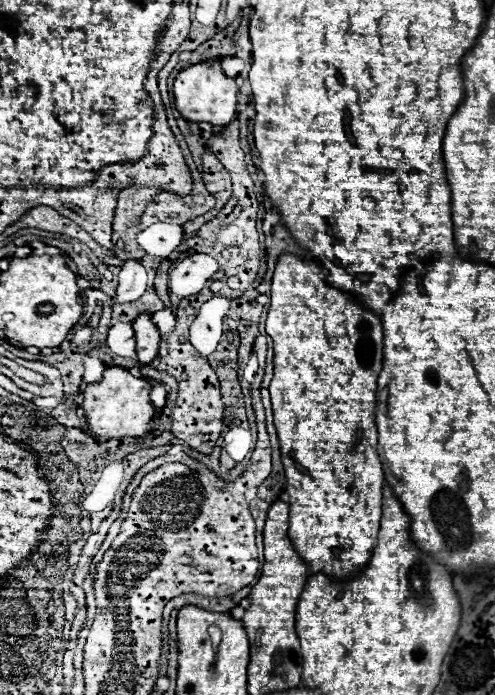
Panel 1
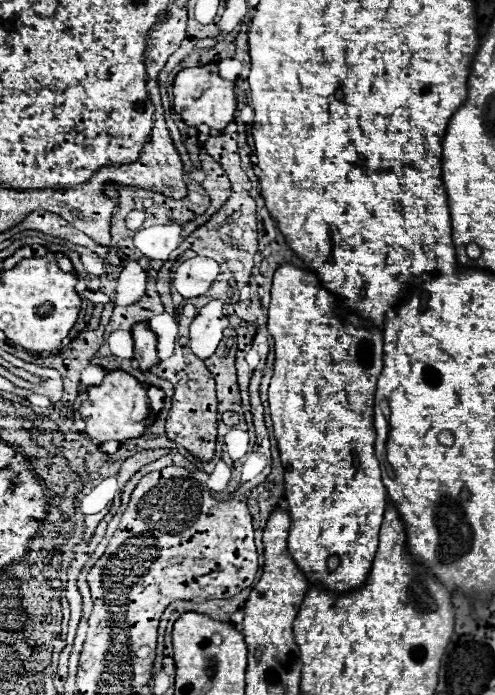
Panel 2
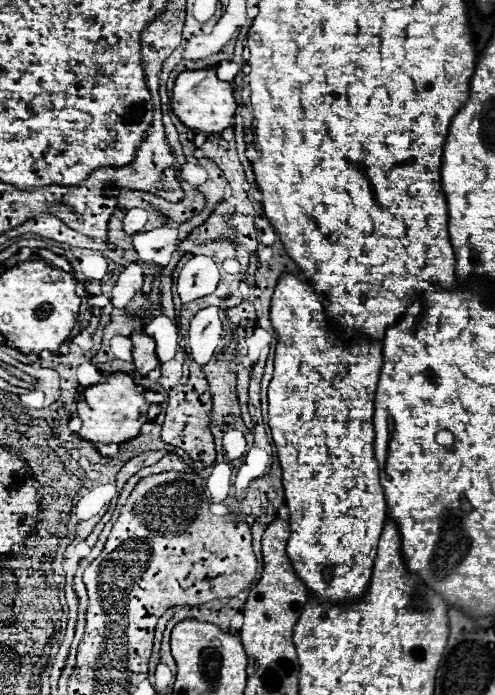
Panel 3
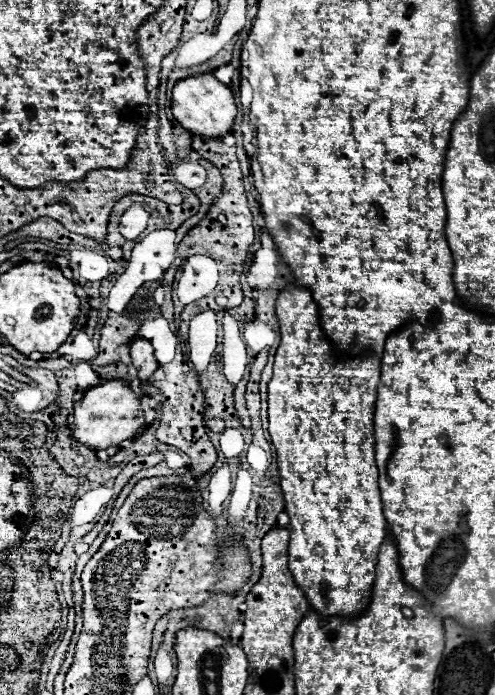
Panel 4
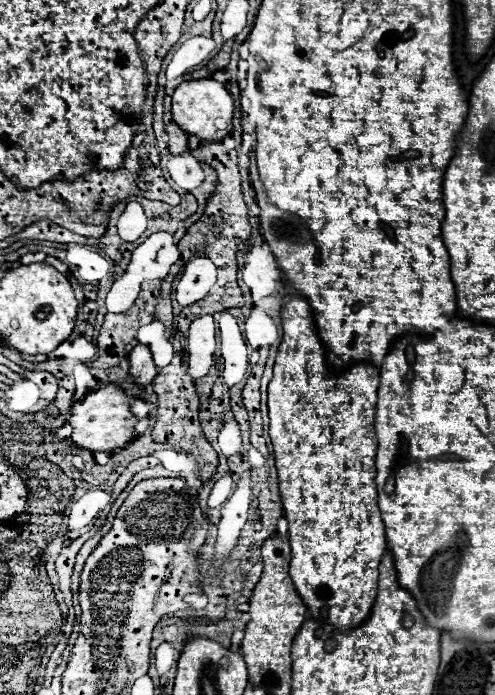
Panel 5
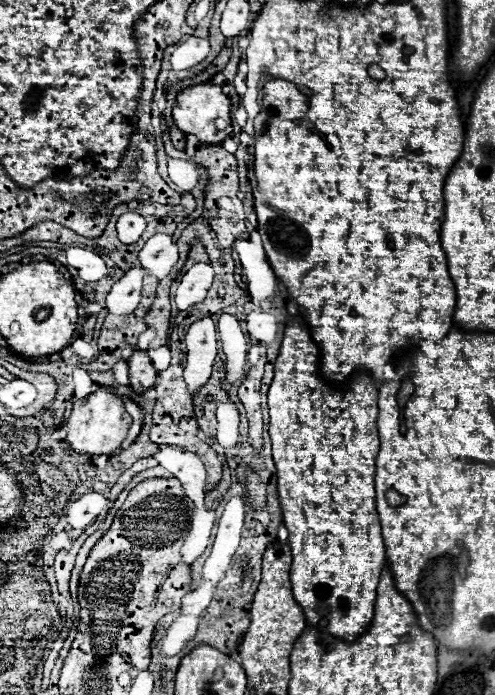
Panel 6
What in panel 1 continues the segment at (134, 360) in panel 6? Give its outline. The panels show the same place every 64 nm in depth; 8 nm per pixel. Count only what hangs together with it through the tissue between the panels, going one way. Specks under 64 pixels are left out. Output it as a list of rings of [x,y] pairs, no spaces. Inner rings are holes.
[[[140,314],[134,324],[136,334],[136,354],[140,364],[152,364],[152,360],[158,356],[158,344],[160,344],[160,332],[150,320],[150,314]]]

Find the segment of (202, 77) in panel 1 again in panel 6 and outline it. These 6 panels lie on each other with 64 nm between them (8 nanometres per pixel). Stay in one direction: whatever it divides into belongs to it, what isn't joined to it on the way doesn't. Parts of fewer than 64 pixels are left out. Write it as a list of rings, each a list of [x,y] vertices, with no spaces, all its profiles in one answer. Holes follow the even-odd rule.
[[[198,84],[198,86],[190,86],[186,90],[182,90],[176,96],[176,104],[172,110],[174,122],[176,126],[184,132],[184,134],[194,134],[200,144],[220,144],[224,138],[228,138],[232,134],[232,124],[230,124],[230,98],[222,94],[220,86],[214,84]]]

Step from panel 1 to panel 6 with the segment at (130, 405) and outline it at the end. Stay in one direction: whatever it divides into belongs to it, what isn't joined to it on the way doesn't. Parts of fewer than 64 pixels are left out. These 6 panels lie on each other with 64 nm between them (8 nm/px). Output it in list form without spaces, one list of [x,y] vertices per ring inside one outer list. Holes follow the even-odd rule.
[[[100,388],[98,392],[74,402],[72,412],[66,420],[68,426],[68,436],[64,438],[74,452],[86,454],[86,456],[100,456],[100,454],[112,454],[114,450],[120,448],[122,440],[126,438],[128,426],[132,418],[124,410],[124,402],[110,392],[110,388]]]

